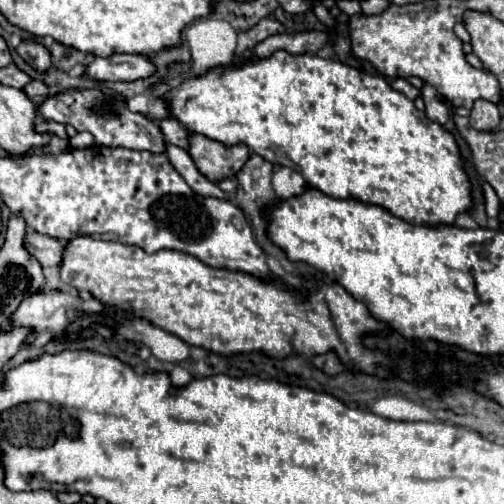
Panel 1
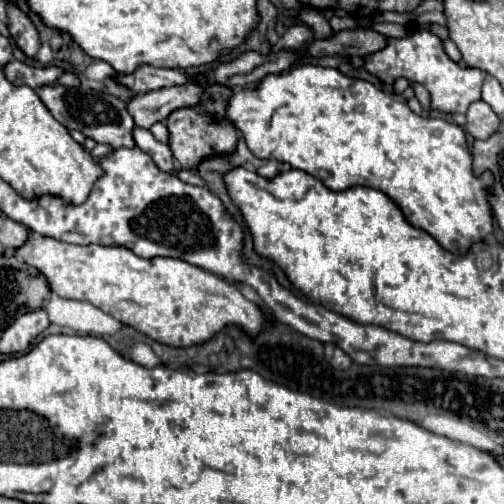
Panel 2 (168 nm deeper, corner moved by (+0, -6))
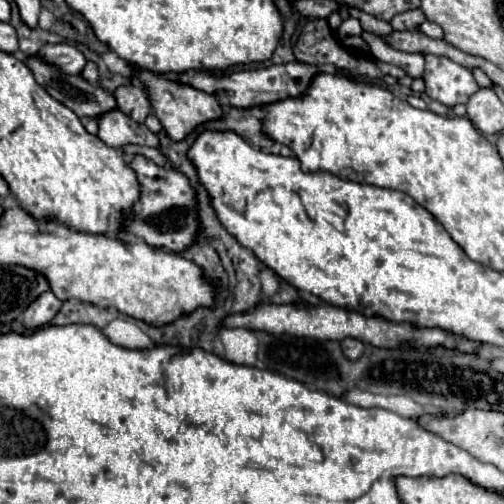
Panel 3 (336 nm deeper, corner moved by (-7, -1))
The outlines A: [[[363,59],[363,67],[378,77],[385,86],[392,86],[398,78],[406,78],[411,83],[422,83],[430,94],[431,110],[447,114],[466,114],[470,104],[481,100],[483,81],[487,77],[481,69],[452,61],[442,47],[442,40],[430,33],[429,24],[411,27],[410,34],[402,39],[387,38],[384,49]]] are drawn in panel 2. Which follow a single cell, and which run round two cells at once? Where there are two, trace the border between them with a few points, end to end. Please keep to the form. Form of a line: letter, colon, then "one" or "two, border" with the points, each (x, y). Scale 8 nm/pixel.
A: one

